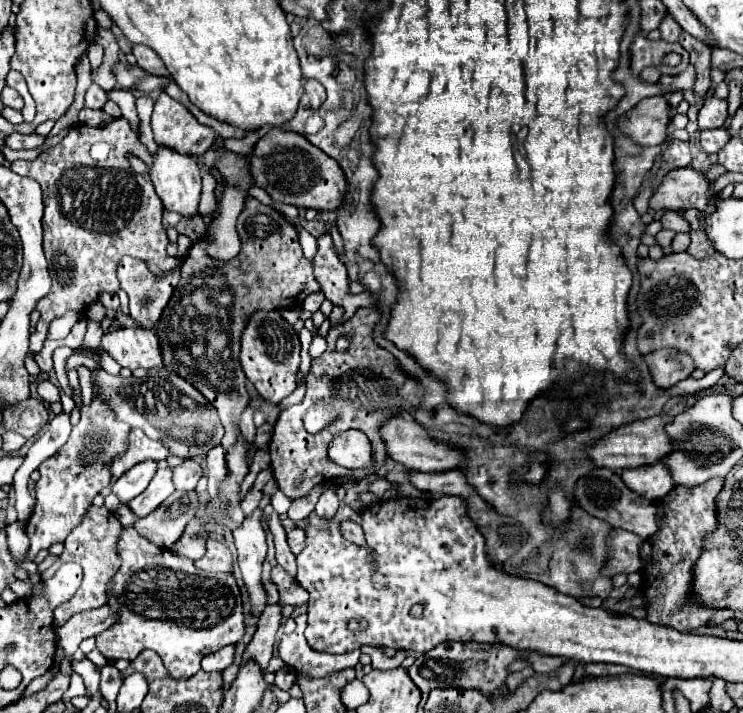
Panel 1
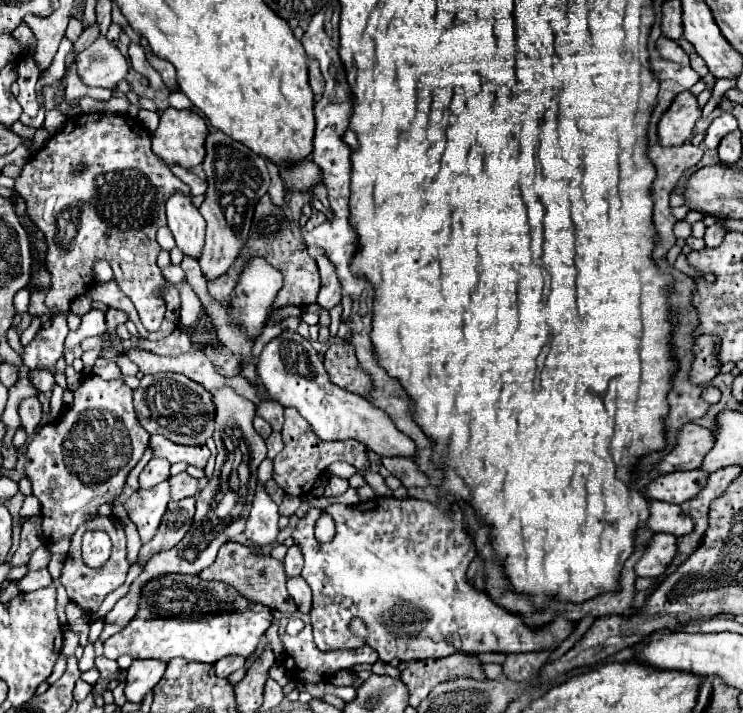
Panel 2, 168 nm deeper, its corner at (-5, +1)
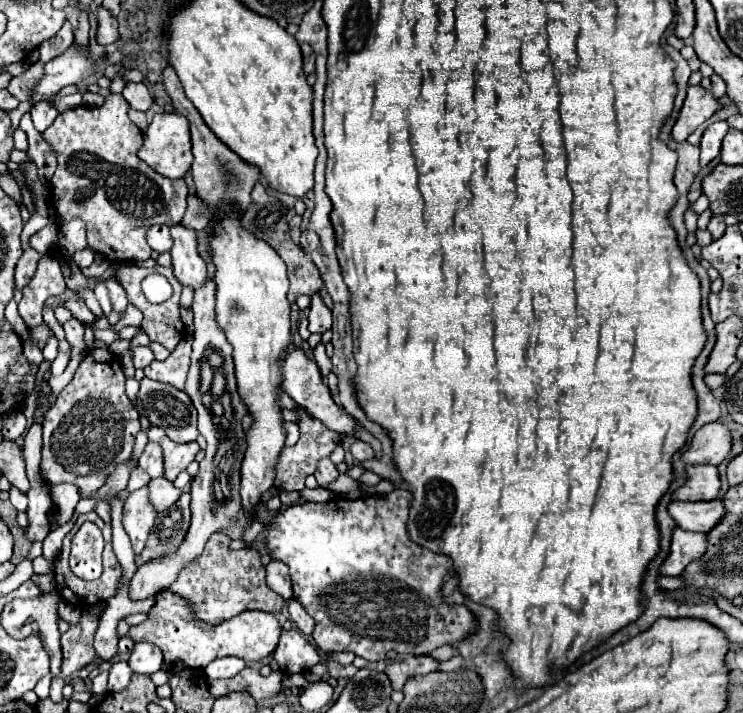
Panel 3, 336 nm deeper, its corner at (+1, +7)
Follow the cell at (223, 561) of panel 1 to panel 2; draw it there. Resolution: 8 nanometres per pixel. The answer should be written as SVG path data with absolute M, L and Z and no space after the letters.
M226 542L218 552L216 562L212 566L208 566L206 570L202 570L200 578L228 582L240 594L244 594L248 600L260 602L260 604L264 604L264 606L268 606L276 612L282 612L282 614L298 612L296 602L290 598L290 594L286 590L286 572L284 572L282 562L278 562L270 556L262 556L262 554L256 556L248 550L248 546L242 546L242 544L236 544L236 542Z

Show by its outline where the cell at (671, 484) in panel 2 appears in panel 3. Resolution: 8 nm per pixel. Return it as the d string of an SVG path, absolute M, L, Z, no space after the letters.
M686 466L686 486L678 488L674 494L674 500L688 500L688 502L700 502L700 500L714 500L720 492L720 474L716 466Z

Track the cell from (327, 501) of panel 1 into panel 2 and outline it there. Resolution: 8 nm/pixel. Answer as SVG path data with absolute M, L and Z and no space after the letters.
M330 478L324 496L334 496L336 498L336 496L342 496L346 490L348 490L348 480L344 480L344 478Z

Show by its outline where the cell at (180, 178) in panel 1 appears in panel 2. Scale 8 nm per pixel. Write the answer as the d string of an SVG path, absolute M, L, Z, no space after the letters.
M174 192L166 200L166 216L168 216L168 228L172 230L176 238L176 246L194 258L200 258L202 246L204 246L204 228L206 222L198 208L192 202L192 194Z

